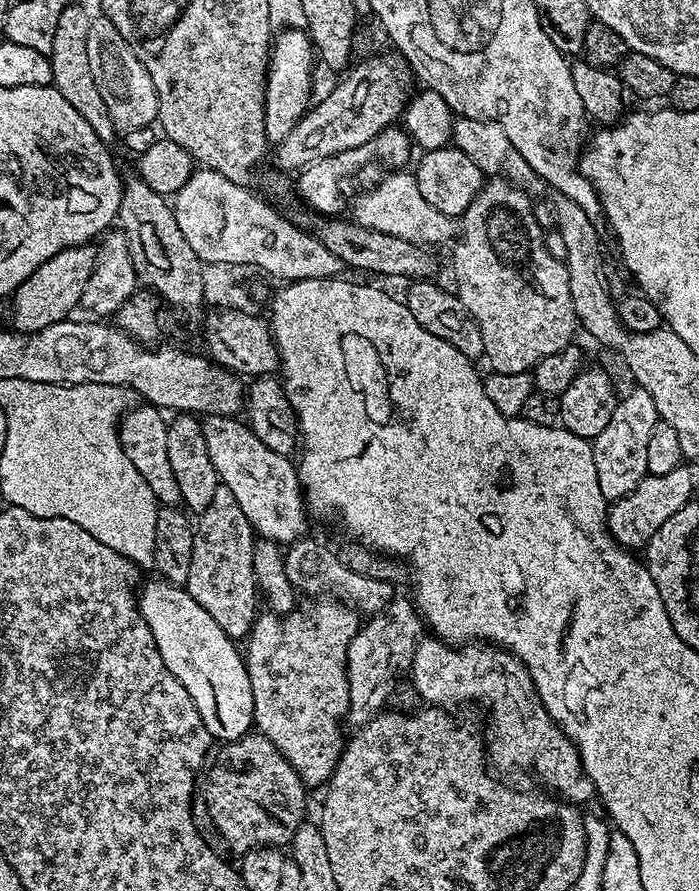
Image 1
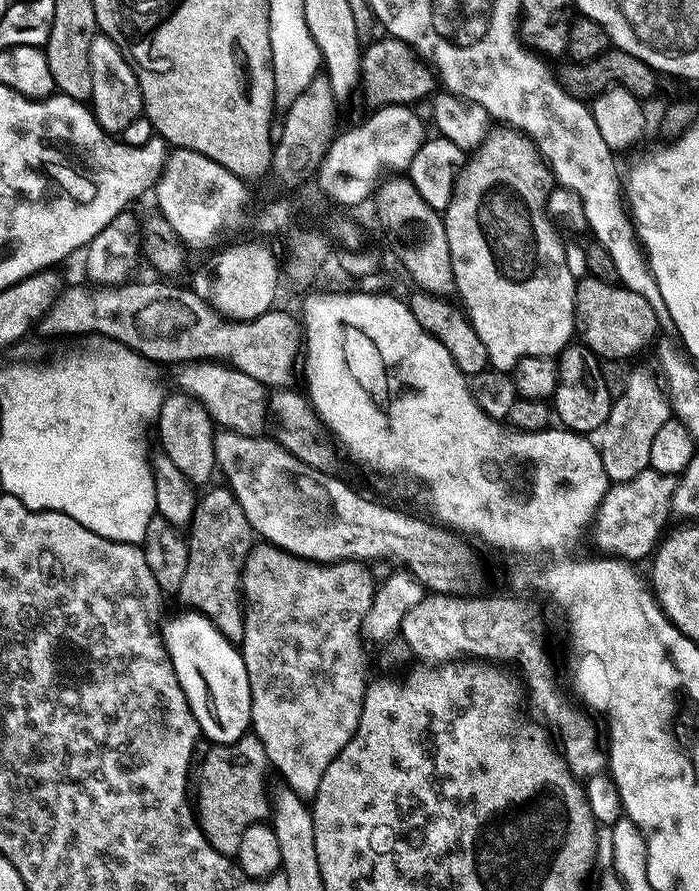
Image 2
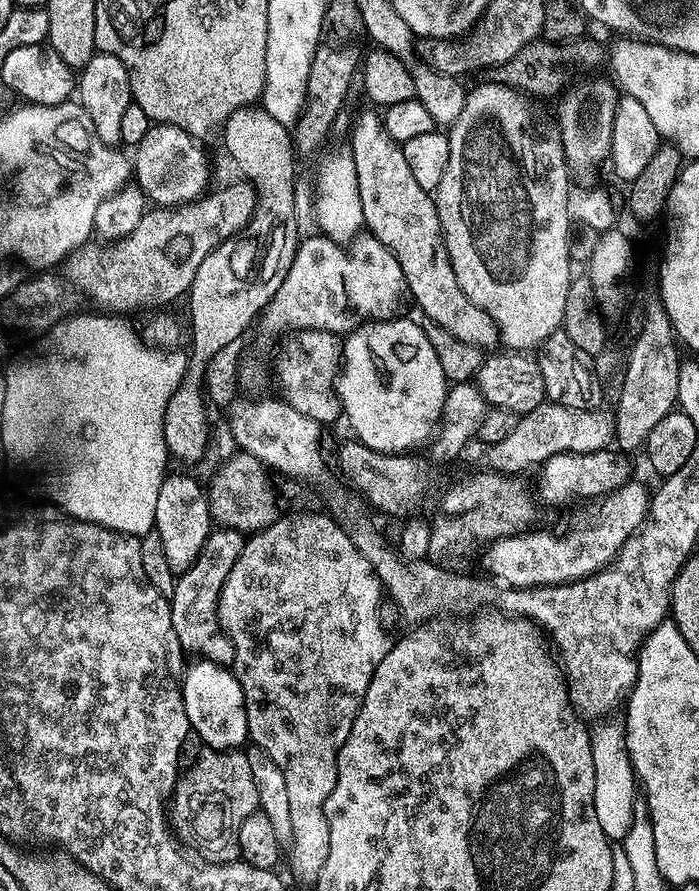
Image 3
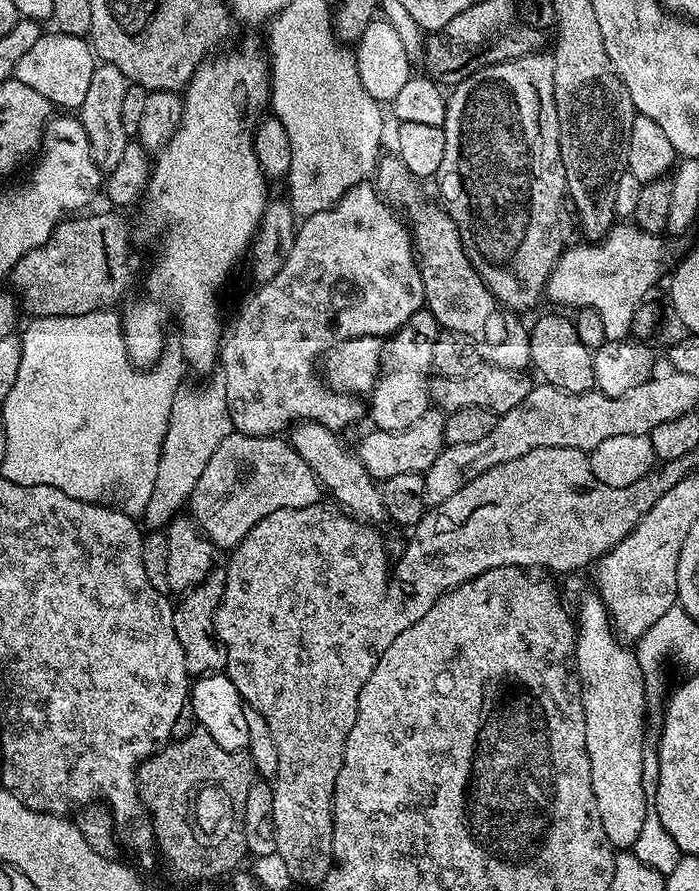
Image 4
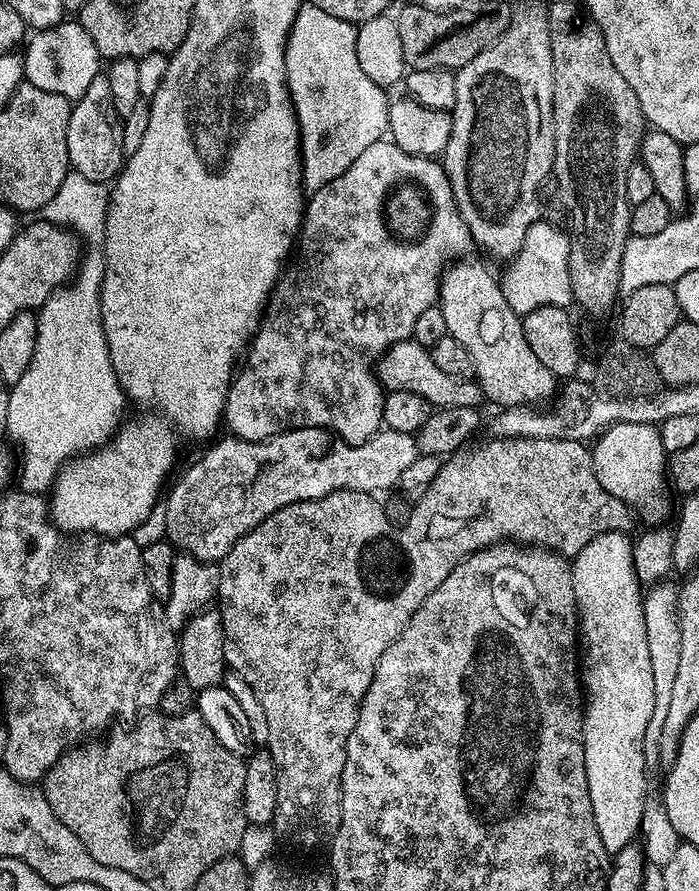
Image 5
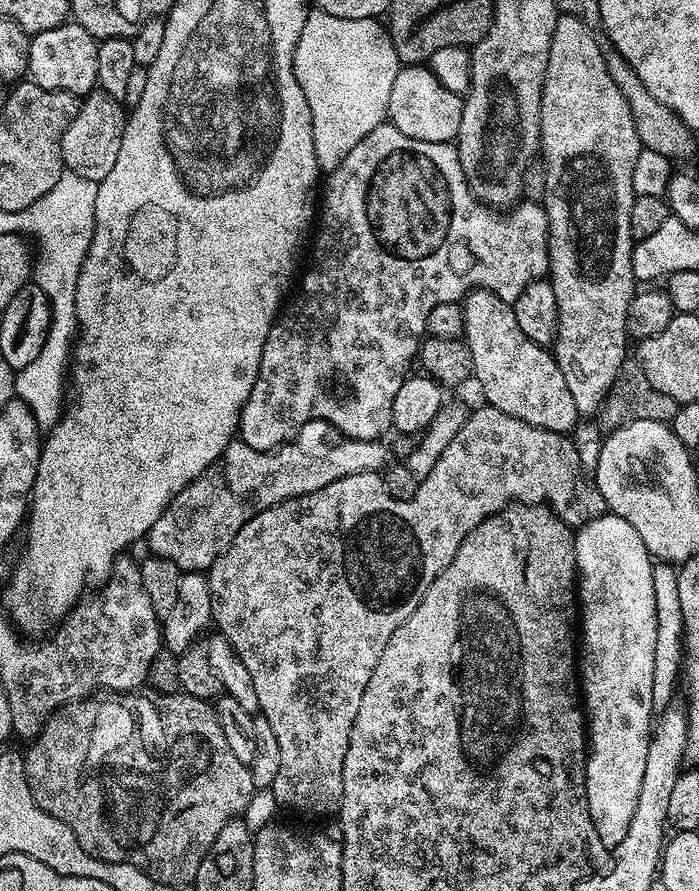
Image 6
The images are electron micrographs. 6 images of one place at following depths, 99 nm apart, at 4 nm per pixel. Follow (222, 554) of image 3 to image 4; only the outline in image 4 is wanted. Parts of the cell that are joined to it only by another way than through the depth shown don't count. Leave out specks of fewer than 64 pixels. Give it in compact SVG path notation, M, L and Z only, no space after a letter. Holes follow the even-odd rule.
M216 566L200 585L196 585L188 592L183 593L175 601L172 609L174 634L178 634L178 646L182 646L182 654L189 677L214 676L223 673L228 667L226 646L220 641L216 633L216 611L224 596L225 586L224 568Z

